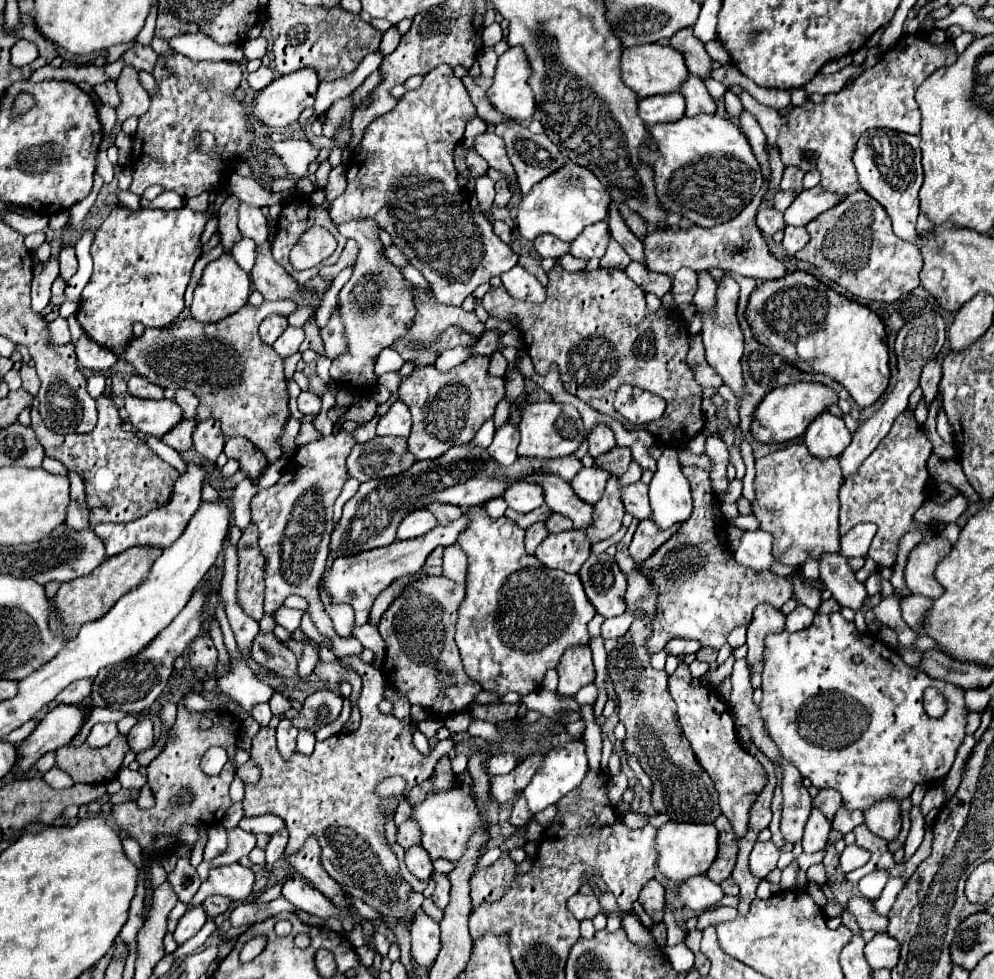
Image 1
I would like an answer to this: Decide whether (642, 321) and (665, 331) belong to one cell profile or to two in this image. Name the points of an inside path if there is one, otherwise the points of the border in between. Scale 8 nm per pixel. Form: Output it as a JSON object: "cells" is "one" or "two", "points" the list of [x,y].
{"cells":"one","points":[[656,319]]}

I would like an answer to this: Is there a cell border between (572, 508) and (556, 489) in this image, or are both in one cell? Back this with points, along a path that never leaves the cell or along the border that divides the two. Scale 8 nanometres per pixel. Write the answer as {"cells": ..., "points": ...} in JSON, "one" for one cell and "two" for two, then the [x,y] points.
{"cells":"one","points":[[559,503]]}

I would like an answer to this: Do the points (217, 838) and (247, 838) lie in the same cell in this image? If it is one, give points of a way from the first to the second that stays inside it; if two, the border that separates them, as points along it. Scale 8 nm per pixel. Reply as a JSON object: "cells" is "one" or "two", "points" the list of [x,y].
{"cells":"two","points":[[203,860],[212,861],[212,859],[215,859],[216,857],[222,855],[222,853],[226,852],[226,849],[229,845],[227,831]]}

